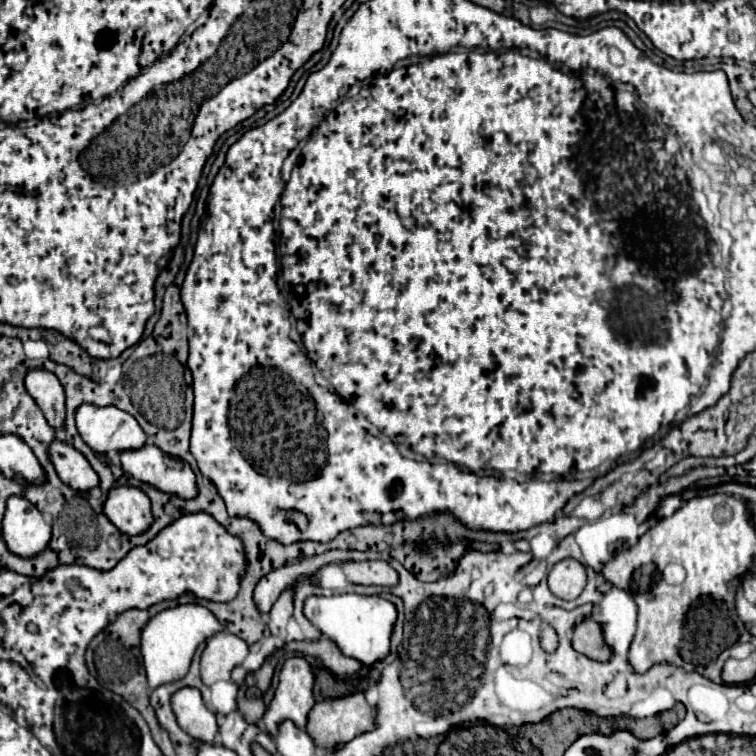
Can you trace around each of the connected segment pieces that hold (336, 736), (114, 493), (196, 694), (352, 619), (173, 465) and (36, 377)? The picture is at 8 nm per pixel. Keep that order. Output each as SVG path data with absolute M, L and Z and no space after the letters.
M363 692L315 702L305 726L305 730L309 732L309 736L315 740L319 748L345 744L345 740L353 740L353 736L359 736L361 732L367 732L369 728L373 728L373 708L367 704Z
M117 486L107 492L103 514L125 534L141 534L153 522L147 494L135 486Z
M185 686L171 696L171 708L179 726L195 740L213 744L217 736L215 714L203 704L201 692L197 688Z
M335 594L335 596L309 596L303 608L305 616L333 640L345 656L353 656L361 664L375 664L389 654L389 638L397 618L397 610L389 600L381 596L359 596L359 594Z
M145 444L137 450L119 452L121 466L133 478L159 488L161 492L177 494L181 498L197 496L195 474L179 458L173 458L153 444Z
M31 368L25 376L25 388L43 410L49 424L59 430L65 420L65 392L59 378L43 368Z

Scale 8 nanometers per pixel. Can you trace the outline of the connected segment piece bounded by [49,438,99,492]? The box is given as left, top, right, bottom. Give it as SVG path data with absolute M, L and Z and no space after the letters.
M53 440L49 444L49 458L57 470L57 476L69 484L73 490L89 490L99 484L95 470L89 466L85 456L63 440Z

